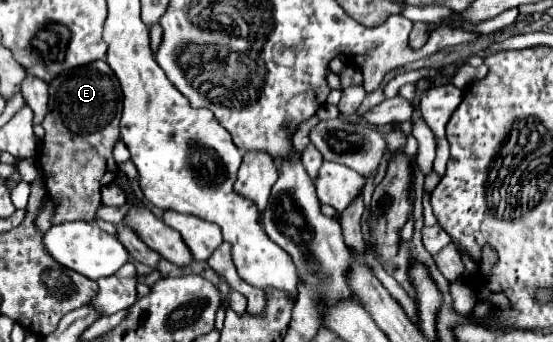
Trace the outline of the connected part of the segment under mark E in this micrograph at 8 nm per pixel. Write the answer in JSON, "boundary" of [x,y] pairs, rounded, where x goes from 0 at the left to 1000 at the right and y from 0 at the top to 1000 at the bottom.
{"boundary":[[[172,175],[165,187],[128,199],[110,211],[96,240],[89,240],[89,327],[81,333],[74,368],[81,374],[81,404],[74,409],[74,444],[71,444],[71,480],[78,497],[85,567],[99,591],[99,620],[92,637],[92,655],[114,655],[121,643],[168,643],[168,626],[175,602],[183,596],[179,556],[190,538],[201,538],[215,491],[201,456],[204,415],[215,409],[215,345],[219,345],[219,310],[222,310],[222,275],[212,240],[208,211],[197,199],[190,175]]]}

